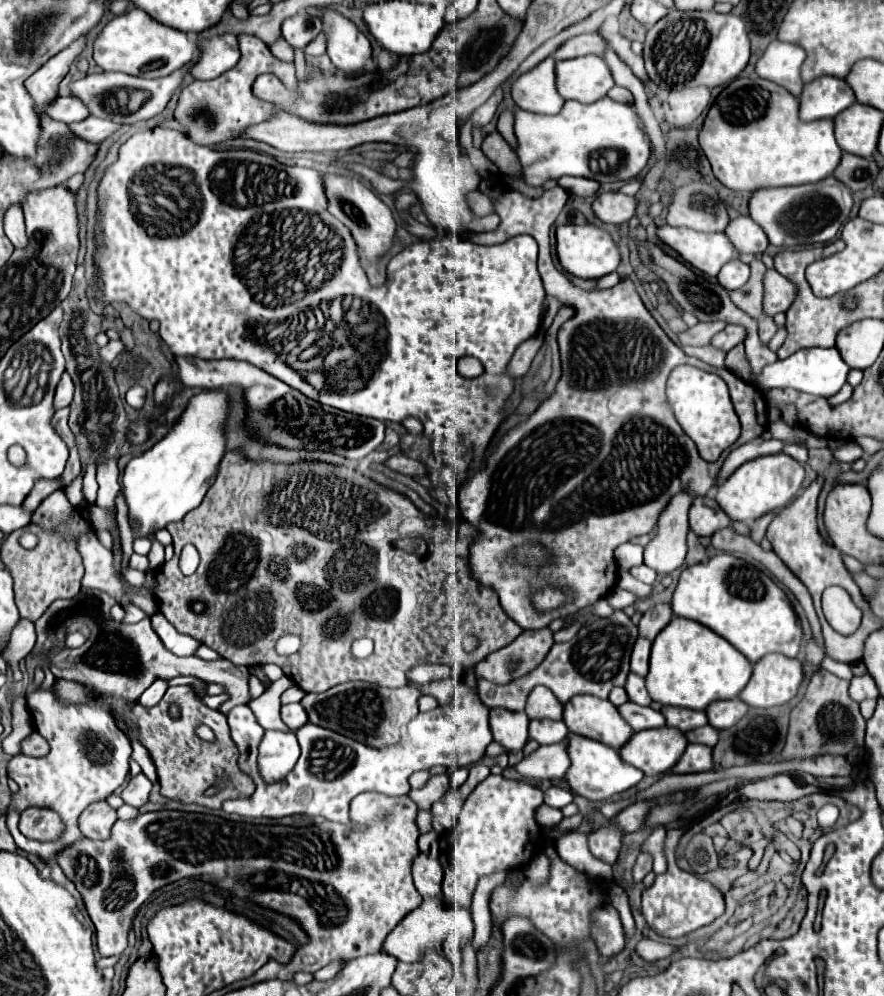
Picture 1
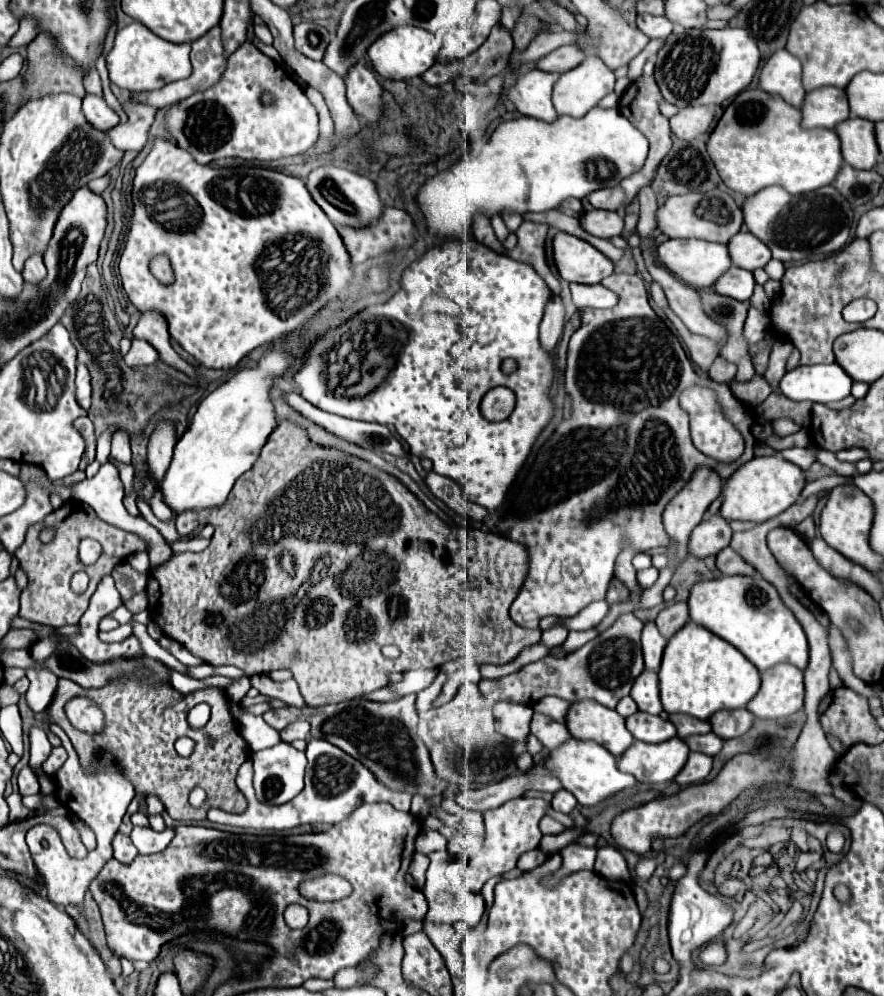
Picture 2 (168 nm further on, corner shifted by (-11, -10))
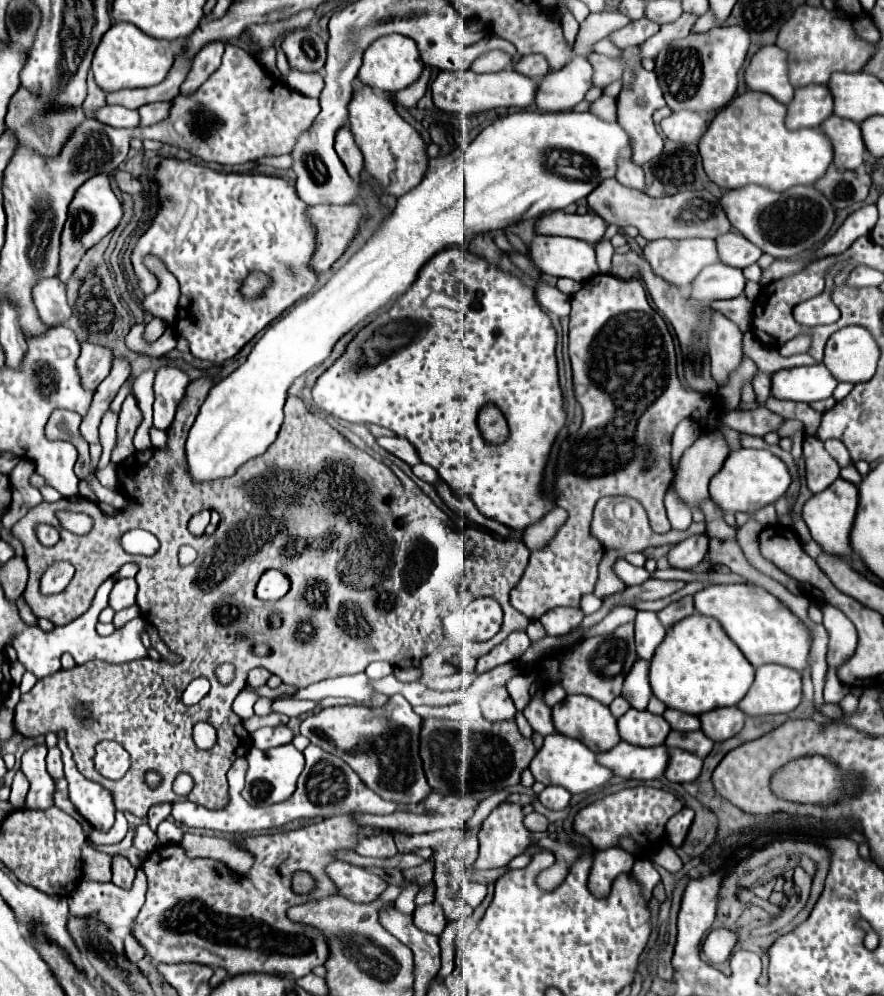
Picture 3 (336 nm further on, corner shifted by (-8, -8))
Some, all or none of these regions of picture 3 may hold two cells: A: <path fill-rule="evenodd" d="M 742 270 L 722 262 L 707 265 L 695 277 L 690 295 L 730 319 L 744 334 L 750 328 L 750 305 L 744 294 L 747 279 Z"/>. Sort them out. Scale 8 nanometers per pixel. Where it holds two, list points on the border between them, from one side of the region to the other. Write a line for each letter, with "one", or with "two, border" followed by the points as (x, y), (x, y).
A: two, border (743, 294), (732, 298), (714, 299), (706, 305)

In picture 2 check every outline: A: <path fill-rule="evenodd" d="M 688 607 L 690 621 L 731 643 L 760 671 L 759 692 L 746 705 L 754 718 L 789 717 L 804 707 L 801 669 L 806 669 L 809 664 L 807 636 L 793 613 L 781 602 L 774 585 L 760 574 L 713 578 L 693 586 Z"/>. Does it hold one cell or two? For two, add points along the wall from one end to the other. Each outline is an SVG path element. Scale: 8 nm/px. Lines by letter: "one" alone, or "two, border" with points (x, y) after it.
A: two, border (800, 669), (788, 662), (778, 662), (760, 673)

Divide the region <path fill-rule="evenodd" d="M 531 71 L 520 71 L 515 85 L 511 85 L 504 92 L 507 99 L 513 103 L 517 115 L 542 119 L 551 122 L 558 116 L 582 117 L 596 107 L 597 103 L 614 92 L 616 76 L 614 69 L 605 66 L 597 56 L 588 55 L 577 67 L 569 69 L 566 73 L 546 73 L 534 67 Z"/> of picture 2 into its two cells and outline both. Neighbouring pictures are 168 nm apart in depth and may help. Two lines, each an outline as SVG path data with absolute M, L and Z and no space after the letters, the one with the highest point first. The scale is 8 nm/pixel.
M588 55L577 67L560 74L552 92L552 103L558 116L567 115L575 118L585 116L603 97L614 92L615 77L613 68L605 66L601 59L592 55Z
M534 67L531 71L520 71L515 85L504 92L507 99L513 103L517 115L542 119L551 122L558 117L552 103L553 87L560 74L546 73Z

